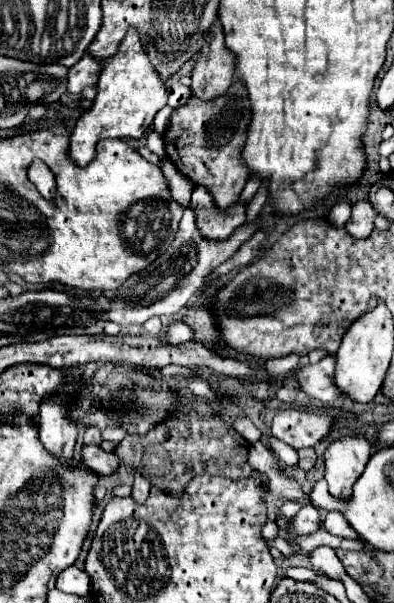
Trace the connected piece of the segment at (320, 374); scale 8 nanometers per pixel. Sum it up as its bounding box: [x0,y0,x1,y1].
[294,355,348,409]

